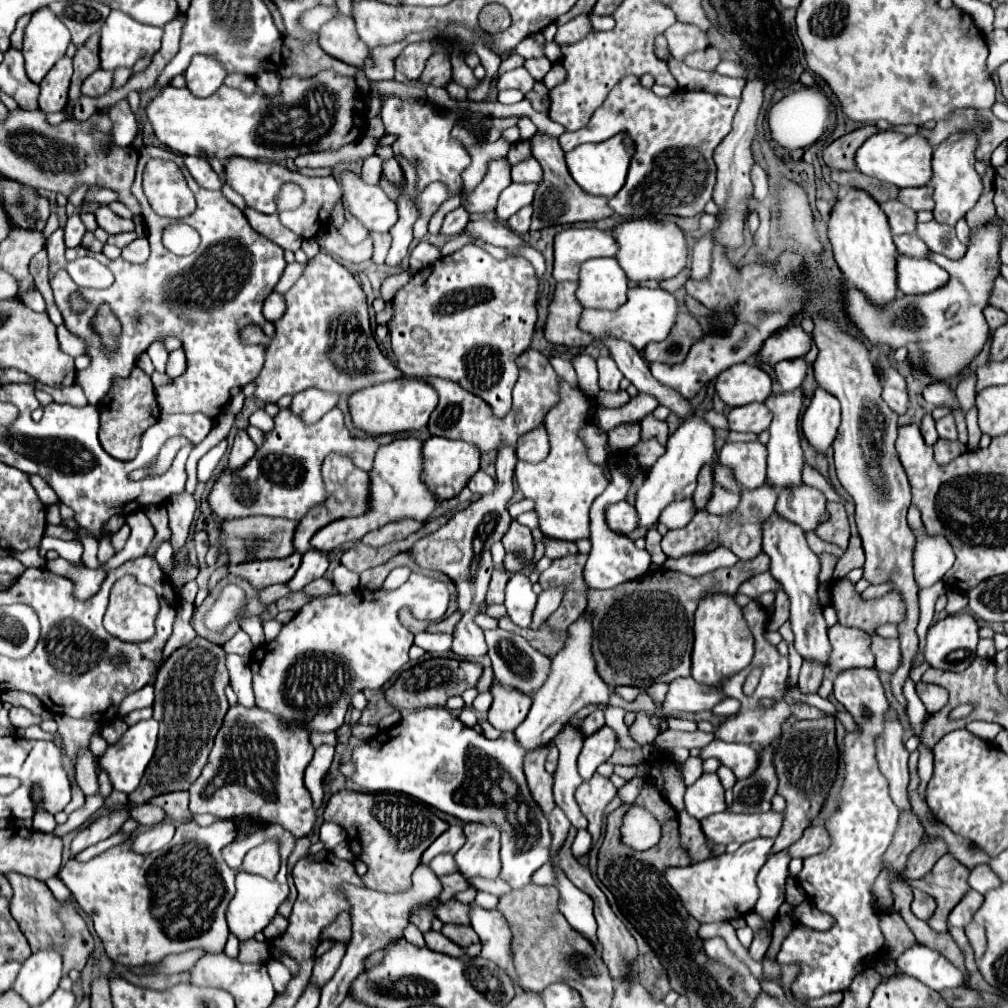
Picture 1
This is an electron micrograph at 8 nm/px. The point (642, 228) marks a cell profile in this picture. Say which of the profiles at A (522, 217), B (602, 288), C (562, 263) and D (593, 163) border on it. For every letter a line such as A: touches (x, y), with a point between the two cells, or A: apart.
A: apart
B: touches (622, 267)
C: touches (616, 241)
D: apart

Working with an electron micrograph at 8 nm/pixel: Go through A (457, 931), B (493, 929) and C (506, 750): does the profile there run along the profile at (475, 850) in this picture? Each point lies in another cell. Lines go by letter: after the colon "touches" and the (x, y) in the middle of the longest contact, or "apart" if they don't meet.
A: apart
B: apart
C: touches (499, 839)

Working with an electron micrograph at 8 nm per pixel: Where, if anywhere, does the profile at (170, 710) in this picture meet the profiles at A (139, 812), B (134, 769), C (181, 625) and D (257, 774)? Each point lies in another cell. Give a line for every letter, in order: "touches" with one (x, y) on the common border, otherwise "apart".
A: touches (139, 804)
B: touches (153, 755)
C: touches (179, 647)
D: touches (210, 750)

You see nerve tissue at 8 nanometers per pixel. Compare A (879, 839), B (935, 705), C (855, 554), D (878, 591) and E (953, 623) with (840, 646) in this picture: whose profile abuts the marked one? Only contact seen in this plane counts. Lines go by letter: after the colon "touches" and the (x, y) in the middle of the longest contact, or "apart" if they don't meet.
A: touches (853, 669)
B: apart
C: apart
D: apart
E: apart

